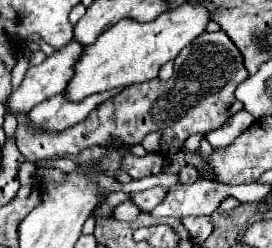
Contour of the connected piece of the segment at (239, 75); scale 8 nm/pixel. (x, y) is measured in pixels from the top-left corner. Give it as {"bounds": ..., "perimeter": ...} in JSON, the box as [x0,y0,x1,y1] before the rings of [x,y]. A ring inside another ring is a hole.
{"bounds":[16,30,248,162],"perimeter":[[[222,30],[220,32],[204,32],[176,56],[174,76],[170,80],[162,82],[160,78],[154,78],[154,80],[148,80],[142,84],[128,86],[120,94],[112,96],[110,100],[106,100],[98,108],[94,108],[94,112],[90,112],[90,116],[86,120],[82,120],[82,124],[76,124],[74,128],[68,128],[66,132],[60,132],[58,136],[50,136],[50,132],[26,132],[26,112],[22,112],[22,116],[16,116],[16,120],[18,120],[16,146],[28,162],[38,162],[38,160],[62,156],[62,154],[72,154],[72,158],[76,158],[76,154],[82,152],[84,148],[90,148],[94,144],[108,146],[114,140],[118,140],[126,146],[140,144],[148,132],[162,132],[162,142],[164,142],[162,152],[174,154],[188,136],[192,136],[196,132],[216,130],[232,114],[242,110],[242,104],[234,98],[234,90],[246,78],[248,78],[248,72],[244,68],[243,57],[234,42]]]}

